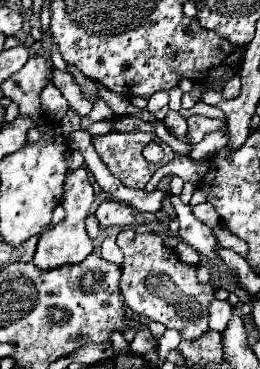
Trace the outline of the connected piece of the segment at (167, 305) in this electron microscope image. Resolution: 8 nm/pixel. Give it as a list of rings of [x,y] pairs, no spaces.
[[[120,231],[118,247],[124,253],[120,291],[126,307],[140,317],[180,331],[182,339],[194,339],[208,333],[208,307],[214,299],[214,289],[198,281],[196,267],[180,261],[176,251],[168,249],[158,233],[138,235],[136,231]]]

